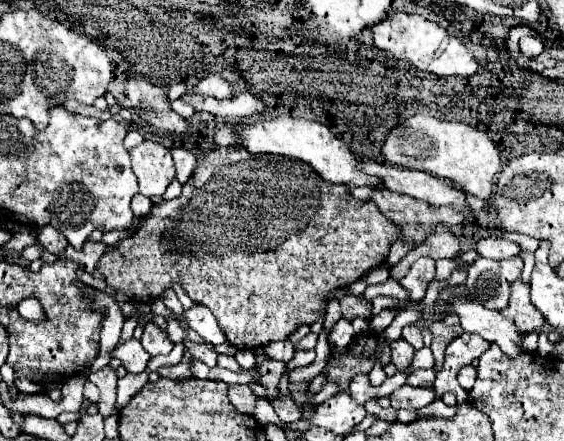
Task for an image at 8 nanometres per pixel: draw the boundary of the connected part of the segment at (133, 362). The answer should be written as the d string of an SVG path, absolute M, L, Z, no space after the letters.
M129 339L123 345L117 345L111 351L111 355L123 361L123 367L127 369L127 373L143 373L151 359L149 353L141 347L141 343L137 339Z

